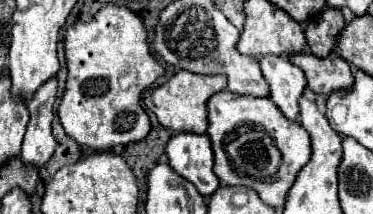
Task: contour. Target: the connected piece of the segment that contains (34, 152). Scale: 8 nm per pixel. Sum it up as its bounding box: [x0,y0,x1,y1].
[22,77,56,167]

